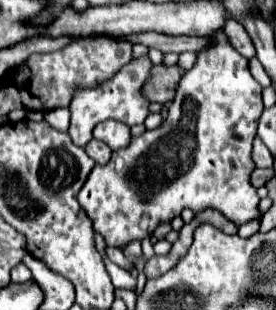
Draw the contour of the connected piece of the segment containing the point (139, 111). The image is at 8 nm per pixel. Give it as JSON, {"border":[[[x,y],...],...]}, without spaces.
{"border":[[[148,56],[140,58],[140,60],[132,60],[128,62],[128,66],[124,66],[114,78],[102,82],[96,90],[80,90],[74,94],[72,102],[70,102],[70,112],[72,112],[72,120],[70,120],[70,138],[76,146],[86,146],[92,140],[92,130],[98,122],[104,120],[120,120],[128,126],[134,124],[142,124],[144,118],[148,116],[148,100],[144,96],[140,96],[140,88],[144,86],[146,78],[150,74],[150,60]]]}

